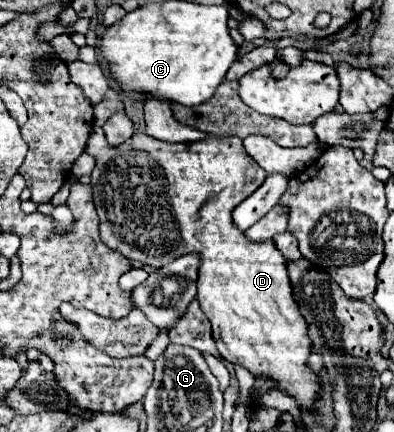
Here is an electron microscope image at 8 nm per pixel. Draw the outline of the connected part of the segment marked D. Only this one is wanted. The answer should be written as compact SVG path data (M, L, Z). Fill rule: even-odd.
M95 125L85 151L97 159L91 173L91 187L101 219L99 231L103 243L137 261L145 261L147 257L177 259L185 253L197 251L201 255L197 301L213 325L219 355L233 365L245 367L253 377L267 377L275 381L275 389L295 397L301 411L315 413L321 377L309 369L313 343L307 335L307 321L299 313L293 299L291 281L287 277L287 261L283 255L279 255L273 241L247 241L247 237L243 237L243 233L231 221L231 211L265 181L263 169L259 169L259 165L247 155L241 139L207 137L205 141L197 141L193 145L163 143L137 131L131 137L131 149L127 149L127 141L119 147L109 147L103 129Z

